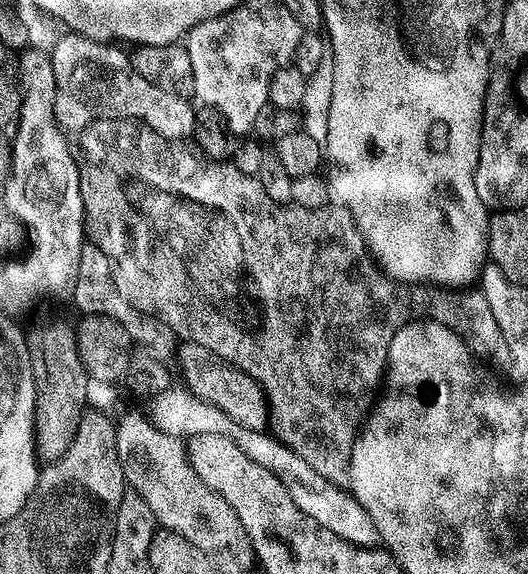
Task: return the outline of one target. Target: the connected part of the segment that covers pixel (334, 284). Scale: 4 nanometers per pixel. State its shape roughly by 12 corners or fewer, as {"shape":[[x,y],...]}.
{"shape":[[142,121],[76,136],[124,302],[345,485],[400,326],[510,368],[482,291]]}

